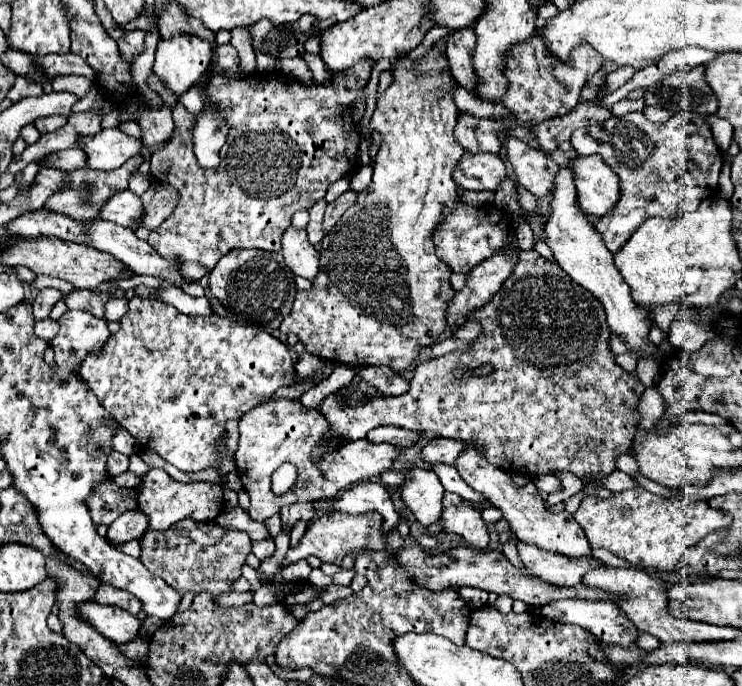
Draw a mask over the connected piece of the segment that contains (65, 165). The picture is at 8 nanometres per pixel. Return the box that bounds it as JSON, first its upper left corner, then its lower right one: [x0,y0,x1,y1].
[41,149,89,171]

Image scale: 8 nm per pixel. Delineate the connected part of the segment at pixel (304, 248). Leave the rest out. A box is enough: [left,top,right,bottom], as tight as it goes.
[281,227,319,281]

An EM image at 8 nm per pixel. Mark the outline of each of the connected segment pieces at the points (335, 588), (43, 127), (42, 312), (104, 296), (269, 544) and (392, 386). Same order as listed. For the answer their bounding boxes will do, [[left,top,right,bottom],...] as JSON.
[[321,585,353,605],[33,115,67,133],[33,288,62,321],[65,289,109,317],[252,538,274,561],[357,365,409,397]]

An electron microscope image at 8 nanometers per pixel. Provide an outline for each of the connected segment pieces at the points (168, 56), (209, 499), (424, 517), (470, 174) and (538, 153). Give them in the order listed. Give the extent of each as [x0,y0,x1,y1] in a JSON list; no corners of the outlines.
[[153,35,211,97],[139,469,223,531],[401,467,445,527],[457,153,507,193],[499,133,557,197]]

